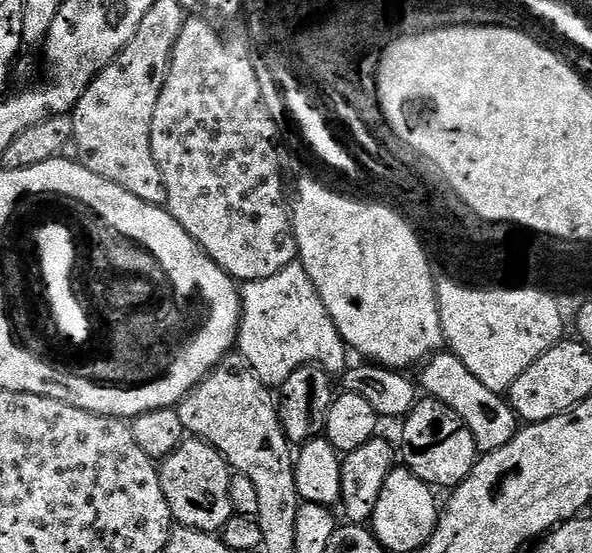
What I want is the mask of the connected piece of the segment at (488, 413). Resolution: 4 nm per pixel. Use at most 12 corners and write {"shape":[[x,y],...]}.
{"shape":[[455,354],[422,364],[423,387],[469,425],[480,452],[512,441],[521,420]]}

